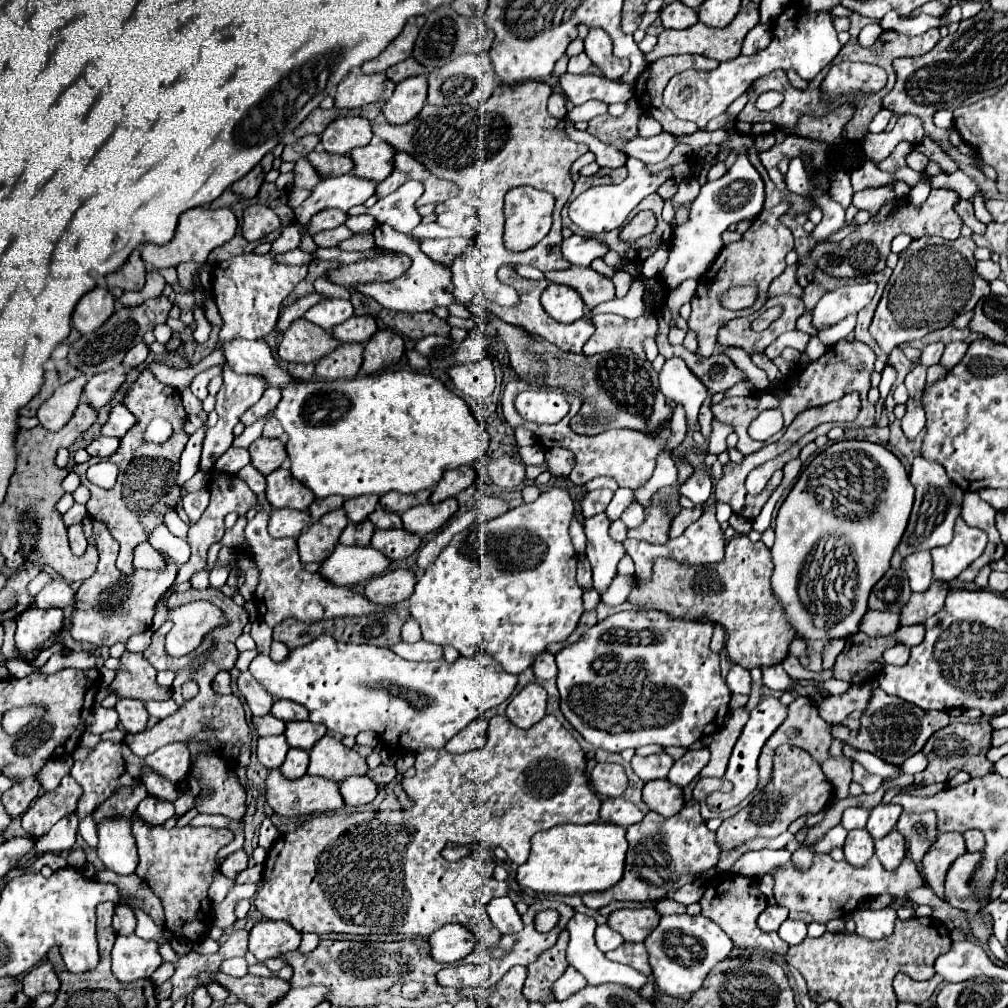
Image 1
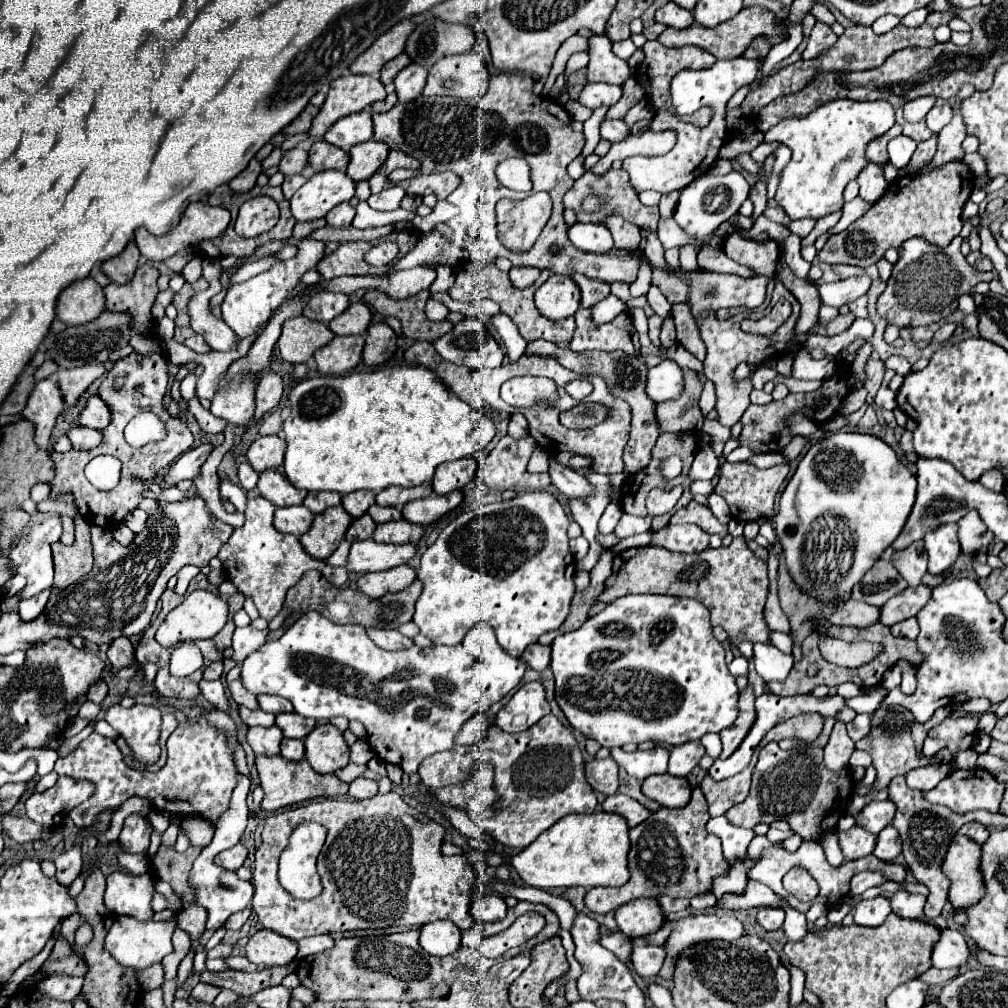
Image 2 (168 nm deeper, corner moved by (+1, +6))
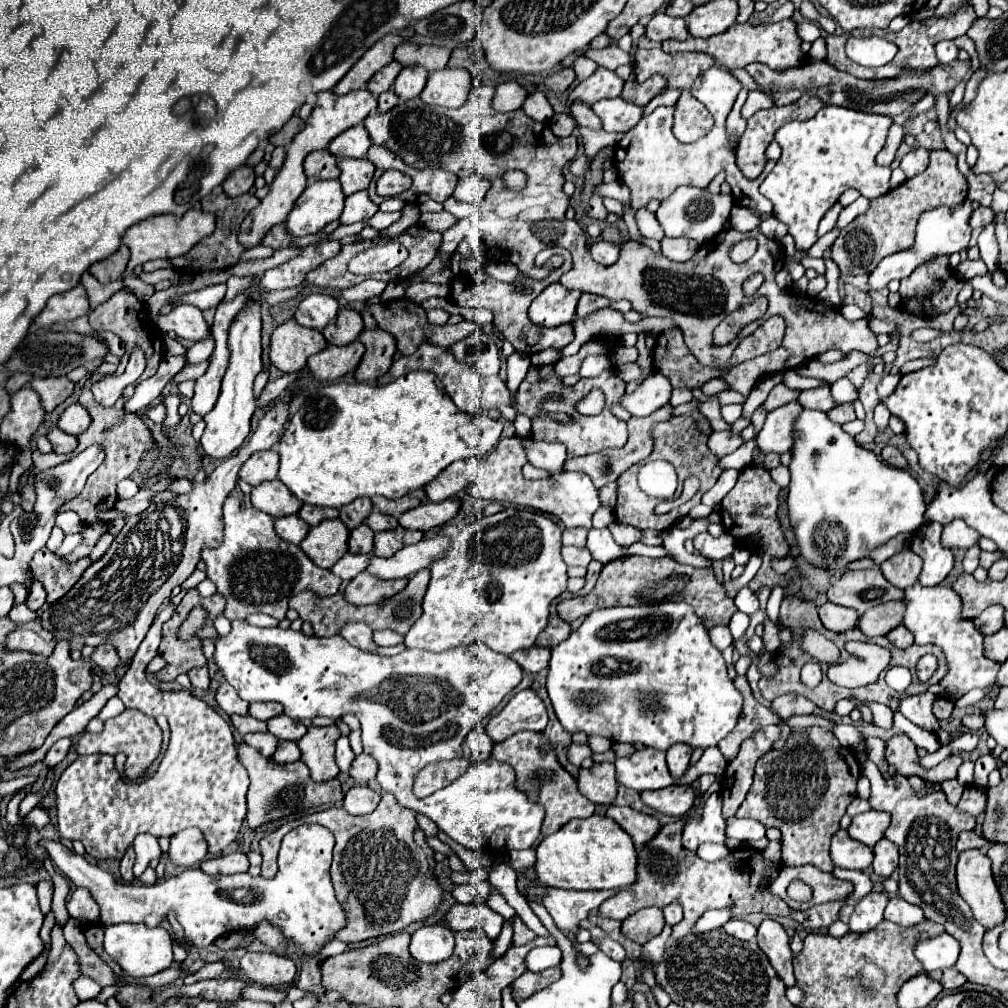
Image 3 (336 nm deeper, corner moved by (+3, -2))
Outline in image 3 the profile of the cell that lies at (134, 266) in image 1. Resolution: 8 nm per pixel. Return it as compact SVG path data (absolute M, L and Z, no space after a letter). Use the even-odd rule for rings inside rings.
M122 244L122 246L118 246L118 250L116 250L112 256L108 256L108 258L104 258L104 260L92 264L92 266L88 268L88 272L90 272L98 282L108 284L108 282L118 280L118 278L122 276L122 272L126 270L126 264L128 264L128 256L130 256L130 250L128 250L128 246Z

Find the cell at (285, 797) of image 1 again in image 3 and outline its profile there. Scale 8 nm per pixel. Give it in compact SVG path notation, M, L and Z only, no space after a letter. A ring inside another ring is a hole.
M236 744L238 748L238 760L240 764L248 770L250 776L250 788L246 794L248 800L248 812L246 812L246 822L248 828L258 828L266 822L280 820L284 816L314 808L314 806L332 806L342 802L342 788L340 782L328 780L328 782L314 782L310 778L310 772L302 760L292 762L292 764L276 764L272 758L264 758L258 750L254 750L248 744Z

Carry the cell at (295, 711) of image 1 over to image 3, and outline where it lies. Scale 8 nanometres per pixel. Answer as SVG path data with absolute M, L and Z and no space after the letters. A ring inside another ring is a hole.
M252 702L250 714L256 720L270 720L270 718L282 714L282 706L280 706L280 702Z

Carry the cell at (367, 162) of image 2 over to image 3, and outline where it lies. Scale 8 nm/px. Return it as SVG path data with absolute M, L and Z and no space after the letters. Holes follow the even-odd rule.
M340 158L338 162L342 174L340 174L340 182L342 182L342 192L346 196L366 190L372 174L374 174L374 166L372 162L368 162L366 158Z

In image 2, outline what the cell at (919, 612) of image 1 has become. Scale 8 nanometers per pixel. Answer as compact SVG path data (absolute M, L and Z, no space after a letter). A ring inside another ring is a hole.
M920 584L916 588L906 588L898 596L894 596L886 606L882 606L882 624L894 626L906 618L916 616L930 600L932 588L926 584Z

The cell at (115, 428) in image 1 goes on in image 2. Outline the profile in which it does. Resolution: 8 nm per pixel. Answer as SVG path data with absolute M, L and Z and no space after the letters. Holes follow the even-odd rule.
M92 396L86 404L86 408L82 410L80 414L80 424L86 426L86 428L94 428L94 430L104 430L112 420L112 410L110 406L98 398L98 396Z

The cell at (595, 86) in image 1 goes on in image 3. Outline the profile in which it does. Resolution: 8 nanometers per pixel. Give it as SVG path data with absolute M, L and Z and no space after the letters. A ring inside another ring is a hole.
M610 98L610 100L598 100L592 104L592 110L602 120L602 128L606 132L628 132L632 130L640 118L644 108L624 102L622 98Z

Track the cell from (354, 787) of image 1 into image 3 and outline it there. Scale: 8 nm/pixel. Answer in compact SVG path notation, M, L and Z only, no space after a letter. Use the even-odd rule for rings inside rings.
M352 786L346 794L344 794L344 800L342 800L342 808L352 814L352 816L358 816L358 814L368 814L372 812L380 802L380 794L370 790L368 786Z

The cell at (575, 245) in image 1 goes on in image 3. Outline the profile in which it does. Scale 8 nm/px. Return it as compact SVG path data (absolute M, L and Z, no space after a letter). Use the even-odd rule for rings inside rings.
M596 240L596 242L590 244L590 252L592 252L592 258L598 264L610 266L610 264L614 264L618 260L620 246L618 244L612 244L612 242L606 242L606 240Z

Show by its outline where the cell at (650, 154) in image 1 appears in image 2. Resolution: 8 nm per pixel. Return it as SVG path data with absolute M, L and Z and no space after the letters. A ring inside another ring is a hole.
M602 120L600 134L604 140L610 142L622 142L630 136L630 126L624 120Z

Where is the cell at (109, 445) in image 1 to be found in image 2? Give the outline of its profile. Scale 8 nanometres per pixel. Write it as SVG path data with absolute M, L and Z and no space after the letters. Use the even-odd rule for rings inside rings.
M74 426L68 432L68 438L72 440L74 450L90 450L90 448L96 448L98 444L102 444L104 434L100 430L92 430L92 428L84 428L84 426Z

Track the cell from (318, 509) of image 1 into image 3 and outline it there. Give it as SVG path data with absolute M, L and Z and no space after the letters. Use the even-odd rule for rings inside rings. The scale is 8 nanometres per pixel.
M304 504L304 506L300 508L298 516L300 516L308 526L318 526L322 520L338 518L338 510L336 510L336 508L318 508L318 506Z

